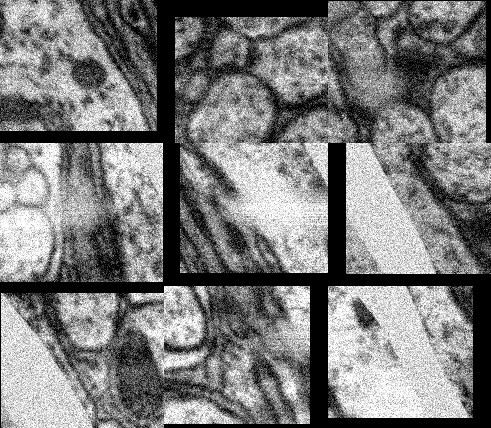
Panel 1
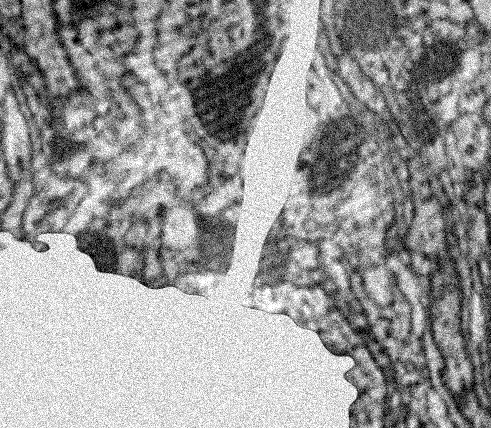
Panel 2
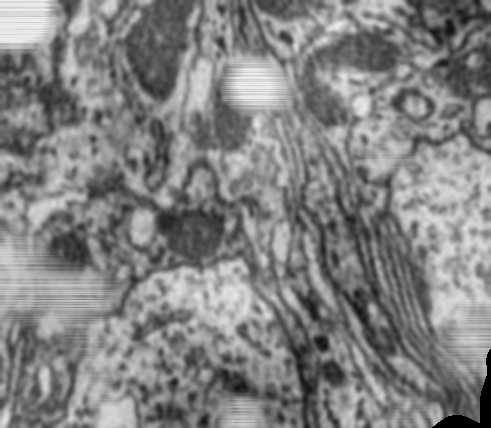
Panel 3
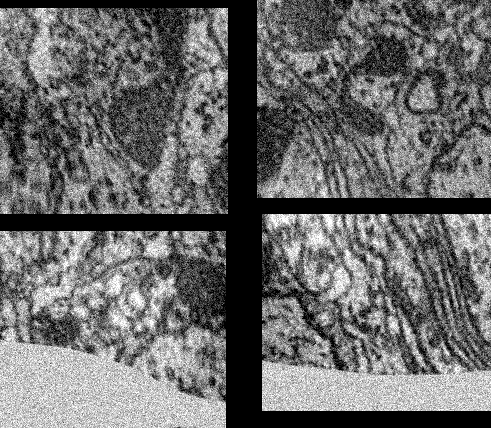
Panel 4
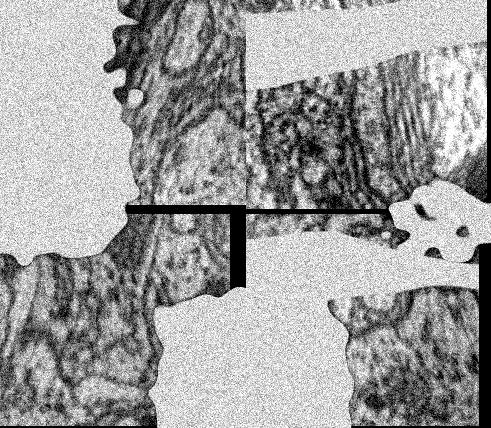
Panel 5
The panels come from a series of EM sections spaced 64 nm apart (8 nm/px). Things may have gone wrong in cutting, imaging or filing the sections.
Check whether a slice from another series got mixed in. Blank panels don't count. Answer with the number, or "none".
1

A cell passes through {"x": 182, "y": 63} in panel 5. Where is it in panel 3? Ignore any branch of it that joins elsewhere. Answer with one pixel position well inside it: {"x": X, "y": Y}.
{"x": 416, "y": 107}

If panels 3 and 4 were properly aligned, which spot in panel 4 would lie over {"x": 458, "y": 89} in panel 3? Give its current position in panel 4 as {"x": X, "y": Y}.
{"x": 461, "y": 77}

